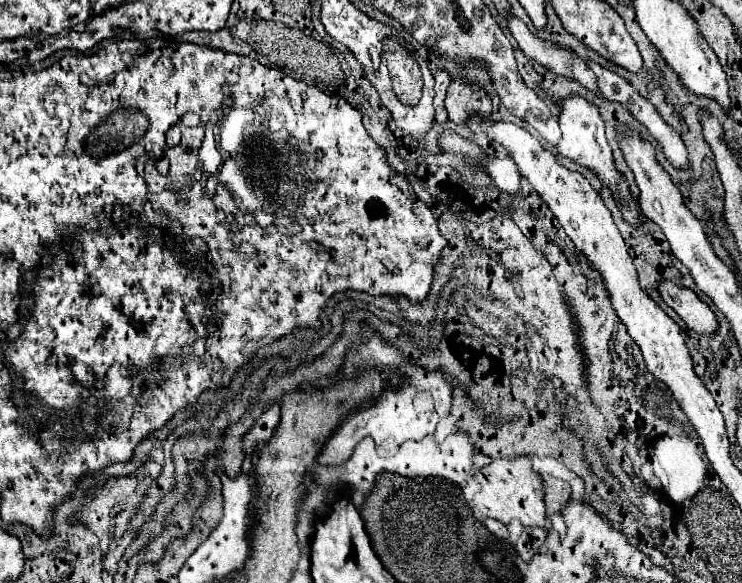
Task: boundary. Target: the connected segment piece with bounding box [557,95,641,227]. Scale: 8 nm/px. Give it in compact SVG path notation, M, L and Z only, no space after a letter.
M573 95L573 97L565 97L561 103L559 103L559 115L557 115L557 121L559 121L559 127L561 127L561 141L557 145L557 151L559 155L567 157L567 159L573 159L577 161L579 165L585 165L589 169L593 169L599 179L603 179L609 189L613 191L617 203L621 205L621 211L623 211L623 219L631 225L639 225L641 217L639 217L639 207L637 203L631 199L629 195L629 189L627 189L627 183L623 181L623 175L615 169L613 165L613 155L611 155L611 147L607 145L605 141L605 123L601 119L601 113L599 113L599 107L597 105L591 105L585 97L581 95Z

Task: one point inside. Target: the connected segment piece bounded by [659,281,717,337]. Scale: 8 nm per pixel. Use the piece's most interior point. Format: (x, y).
(698, 315)

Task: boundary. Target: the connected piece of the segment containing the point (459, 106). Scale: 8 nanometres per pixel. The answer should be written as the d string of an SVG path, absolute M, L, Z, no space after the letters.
M451 79L445 107L449 113L449 119L455 123L463 123L469 113L491 113L491 97L483 87L477 87L475 83L469 83L465 79Z

